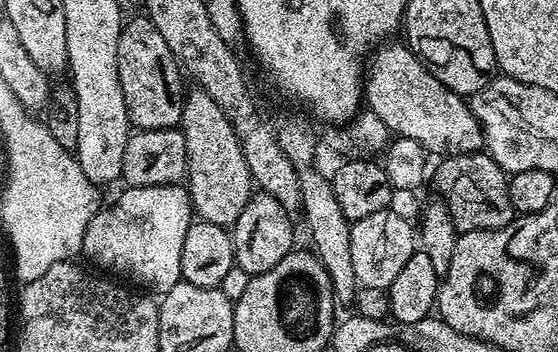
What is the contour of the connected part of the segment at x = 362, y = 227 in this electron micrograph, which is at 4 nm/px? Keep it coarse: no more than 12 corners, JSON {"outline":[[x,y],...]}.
{"outline":[[394,209],[351,223],[356,283],[387,290],[417,249]]}

